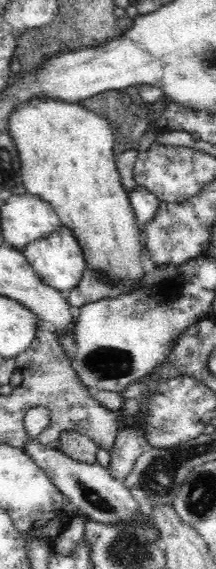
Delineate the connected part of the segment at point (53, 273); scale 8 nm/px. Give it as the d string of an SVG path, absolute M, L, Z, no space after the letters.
M60 223L59 228L51 232L49 236L28 241L28 244L24 246L23 253L26 260L35 269L35 274L43 281L43 284L64 293L79 284L87 267L79 241L73 236L73 231L63 223Z

